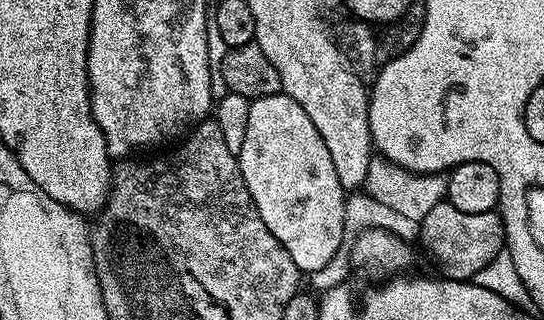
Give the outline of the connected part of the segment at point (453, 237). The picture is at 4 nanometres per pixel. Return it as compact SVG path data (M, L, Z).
M443 202L424 214L418 225L418 240L445 279L473 281L474 276L496 258L496 254L504 251L506 231L497 211L467 214L465 210L456 210L456 206Z

